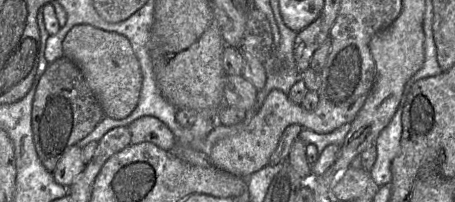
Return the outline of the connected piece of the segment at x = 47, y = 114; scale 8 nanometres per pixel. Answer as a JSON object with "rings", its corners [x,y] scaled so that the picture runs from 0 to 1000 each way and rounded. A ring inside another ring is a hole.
{"rings":[[[136,277],[108,312],[84,401],[68,554],[77,738],[101,842],[116,856],[134,777],[198,663],[229,574],[211,475],[163,307]]]}

